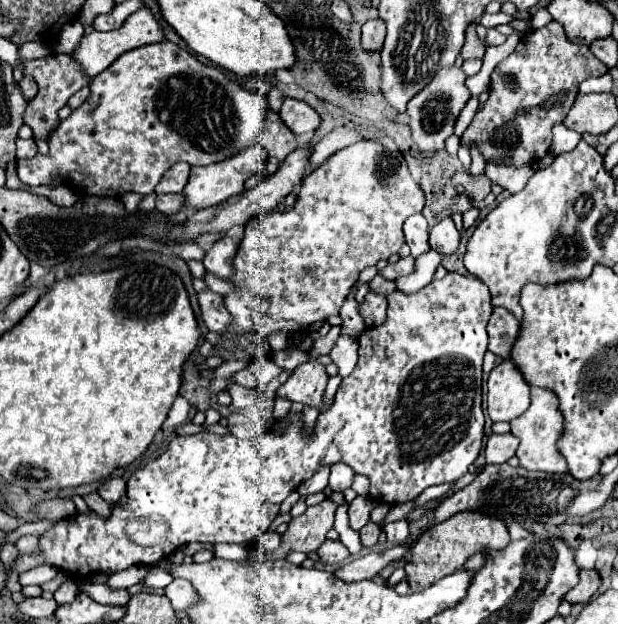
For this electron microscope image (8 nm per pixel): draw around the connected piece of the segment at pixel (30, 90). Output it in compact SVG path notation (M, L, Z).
M25 76L25 78L19 82L19 86L21 86L21 92L23 92L25 100L33 100L33 98L35 98L37 86L35 86L35 80L33 80L31 76Z

